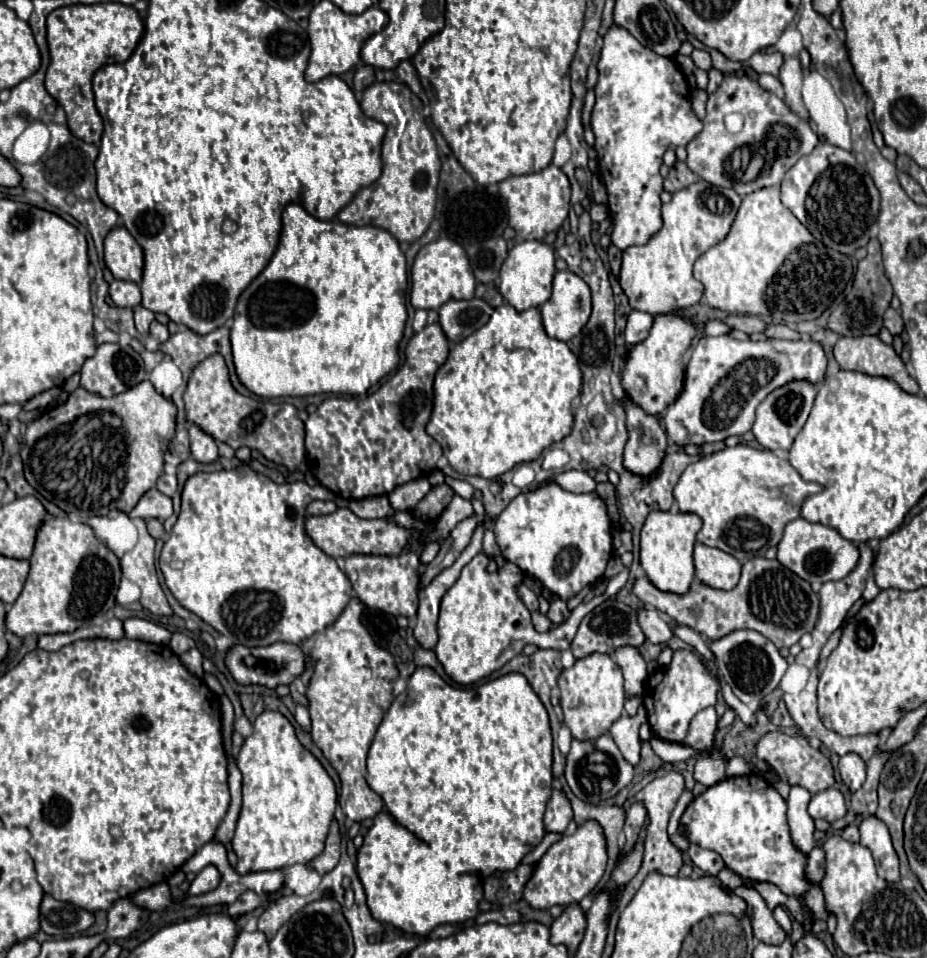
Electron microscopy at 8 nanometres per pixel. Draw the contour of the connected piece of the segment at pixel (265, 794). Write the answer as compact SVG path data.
M263 712L257 716L253 722L253 732L245 738L235 760L243 774L243 808L231 840L231 848L237 854L235 870L243 876L259 870L279 870L293 864L309 864L323 852L329 824L337 806L335 784L325 768L301 746L293 726L279 712Z

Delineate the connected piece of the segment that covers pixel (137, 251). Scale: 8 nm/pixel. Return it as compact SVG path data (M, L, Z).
M113 228L105 238L105 264L113 278L139 284L143 276L143 250L135 238L123 228Z

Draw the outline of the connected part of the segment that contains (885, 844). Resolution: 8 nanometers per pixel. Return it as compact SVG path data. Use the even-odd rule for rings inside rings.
M865 816L859 824L859 832L861 832L861 844L867 846L875 858L877 874L887 882L899 882L901 880L899 858L891 844L887 826L875 816Z

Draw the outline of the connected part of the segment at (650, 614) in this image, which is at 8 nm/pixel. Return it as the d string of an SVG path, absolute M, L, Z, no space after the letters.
M655 608L639 610L639 626L643 628L647 640L653 644L665 644L673 638L671 628Z

